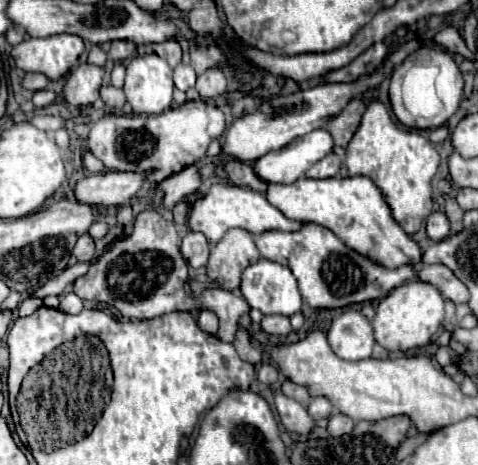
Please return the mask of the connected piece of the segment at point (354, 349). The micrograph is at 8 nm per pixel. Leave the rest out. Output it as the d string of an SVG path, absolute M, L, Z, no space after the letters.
M345 311L339 315L327 333L333 353L343 361L361 361L371 357L375 345L371 323L361 311Z

